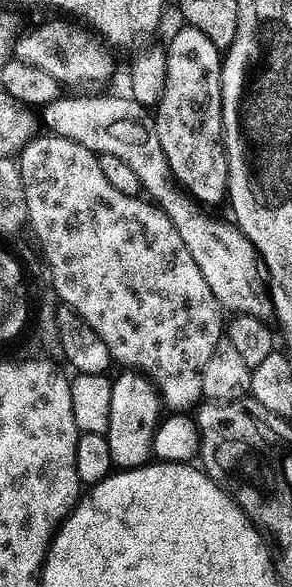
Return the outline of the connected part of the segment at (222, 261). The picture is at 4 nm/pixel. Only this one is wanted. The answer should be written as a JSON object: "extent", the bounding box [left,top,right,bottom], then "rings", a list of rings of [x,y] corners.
{"extent":[41,96,269,316],"rings":[[[60,96],[53,102],[46,105],[41,110],[41,124],[48,133],[52,135],[69,138],[70,141],[77,142],[78,145],[85,146],[90,152],[96,155],[114,154],[127,162],[136,173],[138,181],[141,182],[143,192],[170,218],[174,229],[177,230],[181,240],[185,242],[185,248],[193,257],[193,262],[197,263],[203,278],[207,281],[211,292],[213,292],[220,307],[231,314],[247,313],[259,316],[268,307],[269,300],[266,295],[259,293],[261,288],[261,270],[257,261],[257,256],[251,243],[247,241],[238,225],[227,222],[207,222],[201,214],[202,207],[187,196],[182,189],[176,188],[174,179],[168,170],[168,160],[161,149],[160,138],[157,136],[155,119],[150,109],[144,107],[130,96]]]}

